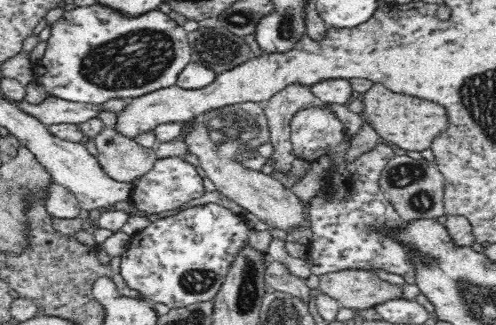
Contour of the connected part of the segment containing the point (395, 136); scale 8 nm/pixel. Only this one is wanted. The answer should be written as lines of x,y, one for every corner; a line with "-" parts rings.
374,83
374,85
369,89
369,91
364,92
361,95
356,96
361,96
363,99
361,99
361,102
363,103
362,105
362,110
359,112
360,117
364,120
365,123
367,123
372,129
375,129
375,132
384,139
384,143
387,143
391,146
397,146
401,147
401,149
404,149
406,151
423,151
423,149
427,149
429,145
431,145
431,141
433,141
433,138
436,136
439,136
447,127
448,127
448,118
447,118
447,112
445,112
445,108
439,104
435,104
431,101
428,100
423,100
420,99
419,97
414,97
414,96
409,96
403,93
394,93
393,91
390,91
389,89
386,89
383,85

